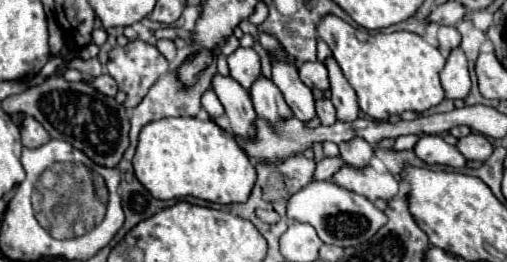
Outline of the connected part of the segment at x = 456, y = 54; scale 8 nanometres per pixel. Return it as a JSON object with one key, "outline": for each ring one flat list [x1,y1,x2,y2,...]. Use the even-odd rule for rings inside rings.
{"outline":[[460,47,452,49,446,57,446,65,440,73,442,87,448,99,464,99,470,91,470,75,468,75,468,61]]}

